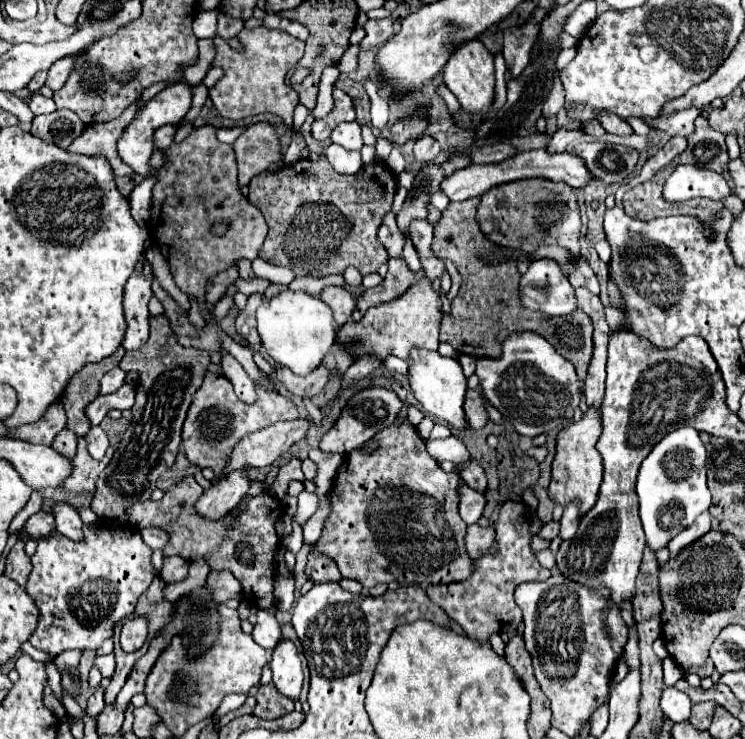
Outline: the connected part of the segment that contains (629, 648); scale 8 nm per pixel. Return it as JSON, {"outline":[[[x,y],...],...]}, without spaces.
{"outline":[[[635,624],[628,630],[628,642],[624,648],[623,655],[626,657],[626,663],[628,663],[628,667],[630,667],[630,669],[640,668],[640,651]]]}

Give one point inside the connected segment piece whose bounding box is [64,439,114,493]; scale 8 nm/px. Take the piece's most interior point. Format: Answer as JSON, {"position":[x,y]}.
{"position":[86,470]}

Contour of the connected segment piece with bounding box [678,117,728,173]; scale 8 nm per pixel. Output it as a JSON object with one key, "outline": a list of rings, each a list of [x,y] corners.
{"outline":[[[698,117],[694,121],[694,127],[696,127],[694,133],[688,137],[688,147],[678,157],[678,161],[708,167],[718,173],[726,171],[728,153],[726,153],[724,135],[714,131],[704,117]]]}

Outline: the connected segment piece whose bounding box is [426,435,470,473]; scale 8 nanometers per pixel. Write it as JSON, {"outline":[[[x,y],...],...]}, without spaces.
{"outline":[[[450,435],[446,439],[430,439],[430,441],[426,441],[426,449],[428,449],[428,453],[434,459],[448,459],[448,461],[452,461],[454,469],[458,473],[460,473],[460,463],[468,461],[468,457],[470,457],[466,445],[458,437],[454,437],[454,435]]]}

